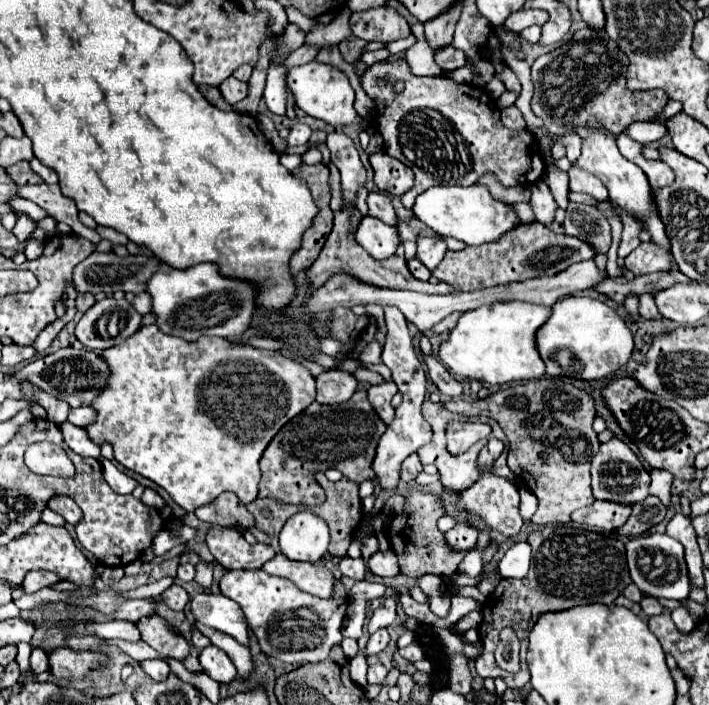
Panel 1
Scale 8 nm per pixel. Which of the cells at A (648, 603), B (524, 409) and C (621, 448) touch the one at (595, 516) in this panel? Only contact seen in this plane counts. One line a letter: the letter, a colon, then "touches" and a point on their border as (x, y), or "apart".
A: apart
B: touches (580, 508)
C: touches (615, 501)

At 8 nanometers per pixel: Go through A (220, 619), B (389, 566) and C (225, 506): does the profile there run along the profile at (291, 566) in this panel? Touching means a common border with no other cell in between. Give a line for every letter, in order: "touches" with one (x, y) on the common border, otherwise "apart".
A: apart
B: apart
C: apart

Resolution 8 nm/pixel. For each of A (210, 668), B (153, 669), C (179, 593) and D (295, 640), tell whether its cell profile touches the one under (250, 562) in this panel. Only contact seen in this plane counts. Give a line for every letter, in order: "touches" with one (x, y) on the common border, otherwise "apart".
A: apart
B: apart
C: apart
D: touches (242, 569)

